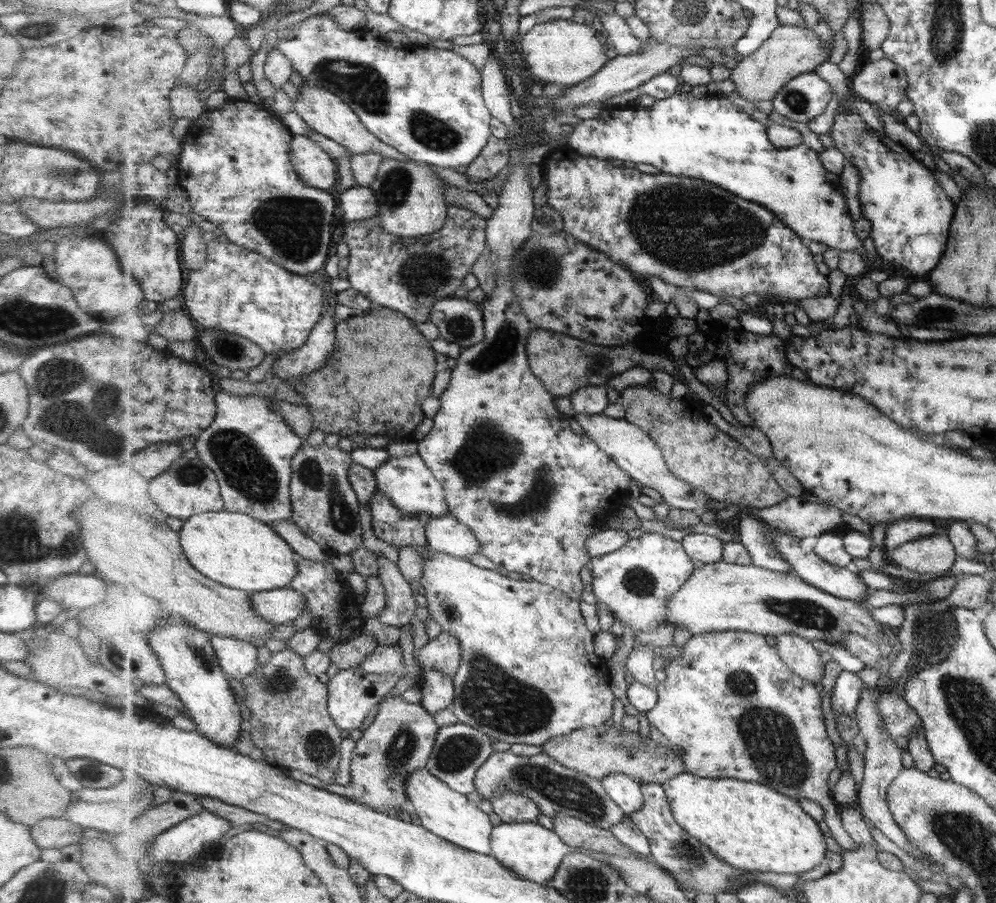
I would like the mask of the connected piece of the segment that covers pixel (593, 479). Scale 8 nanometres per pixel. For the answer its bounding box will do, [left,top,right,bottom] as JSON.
[418,162,629,600]

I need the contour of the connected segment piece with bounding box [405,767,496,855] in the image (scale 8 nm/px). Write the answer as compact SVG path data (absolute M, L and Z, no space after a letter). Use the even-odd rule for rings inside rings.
M427 767L412 772L409 778L405 792L408 793L410 807L418 814L420 825L461 848L478 854L492 854L492 832L496 827L491 824L489 814L479 810L469 802L465 793L452 789L445 781L429 772Z

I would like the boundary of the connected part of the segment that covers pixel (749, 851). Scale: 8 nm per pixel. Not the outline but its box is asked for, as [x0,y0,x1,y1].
[662,771,827,875]

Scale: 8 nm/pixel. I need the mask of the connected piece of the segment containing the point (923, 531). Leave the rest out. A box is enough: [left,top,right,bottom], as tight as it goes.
[883,518,937,549]

